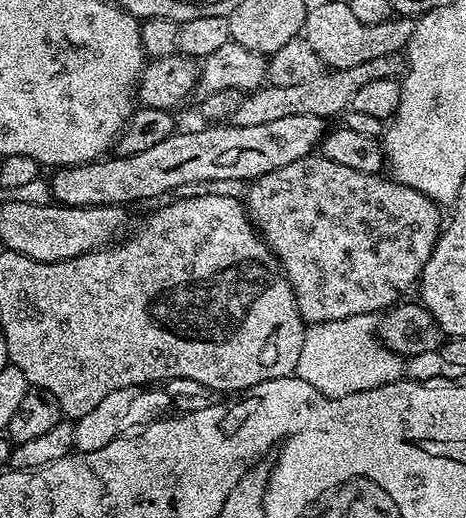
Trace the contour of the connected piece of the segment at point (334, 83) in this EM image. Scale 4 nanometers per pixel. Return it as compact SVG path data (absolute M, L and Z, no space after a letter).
M403 53L387 54L378 56L378 60L366 60L366 64L358 64L358 68L322 72L314 80L306 80L306 84L293 84L291 88L266 84L257 91L245 93L234 122L242 128L251 128L257 124L270 124L273 120L283 120L286 116L318 116L332 120L335 114L343 115L351 107L360 88L374 80L396 78L403 75L405 70L406 58Z

